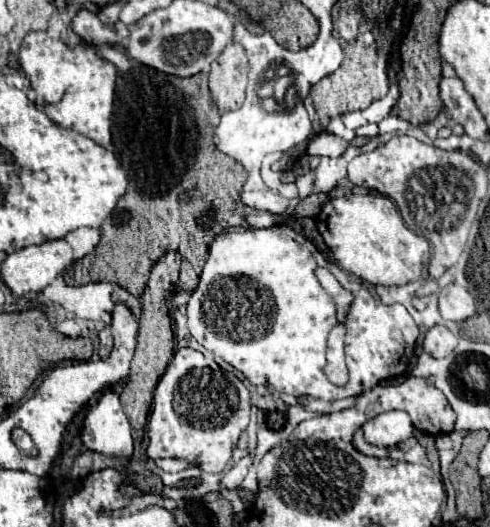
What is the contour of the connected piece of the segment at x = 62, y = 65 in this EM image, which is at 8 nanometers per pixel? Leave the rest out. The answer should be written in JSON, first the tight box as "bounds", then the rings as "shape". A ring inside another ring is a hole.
{"bounds":[19,31,115,143],"shape":[[[45,31],[29,33],[19,51],[19,63],[37,93],[35,105],[63,129],[73,129],[95,143],[111,143],[111,111],[115,95],[115,65],[101,59],[87,43],[69,49],[61,39],[45,37]]]}

